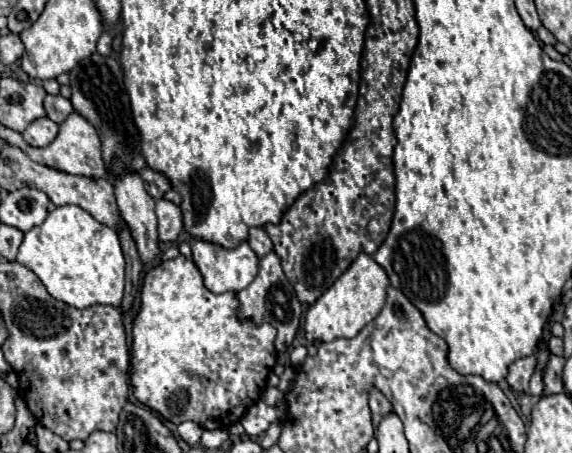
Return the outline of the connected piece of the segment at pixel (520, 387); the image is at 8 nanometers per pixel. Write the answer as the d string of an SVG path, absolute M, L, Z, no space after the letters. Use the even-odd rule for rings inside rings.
M537 351L529 357L523 357L515 363L511 363L509 367L509 375L507 375L507 383L515 393L525 393L529 391L529 379L537 369Z

